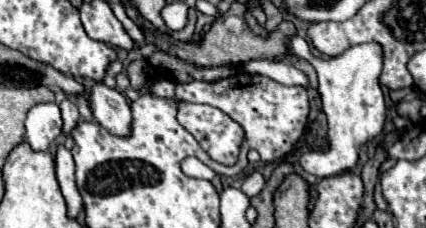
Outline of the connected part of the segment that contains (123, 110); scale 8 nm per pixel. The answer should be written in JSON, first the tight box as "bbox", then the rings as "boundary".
{"bbox":[89,81,131,135],"boundary":[[[103,81],[91,87],[89,107],[93,117],[113,135],[131,133],[131,111],[129,101],[117,89],[107,87]]]}

